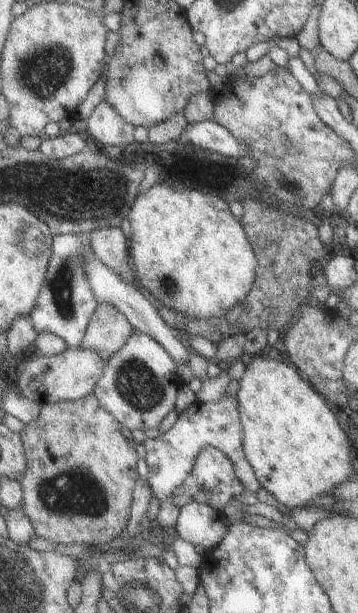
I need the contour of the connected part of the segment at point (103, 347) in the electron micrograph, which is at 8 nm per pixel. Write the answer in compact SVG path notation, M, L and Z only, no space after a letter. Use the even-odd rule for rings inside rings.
M101 304L83 345L77 348L96 350L110 361L130 341L133 332L133 325L114 304Z

